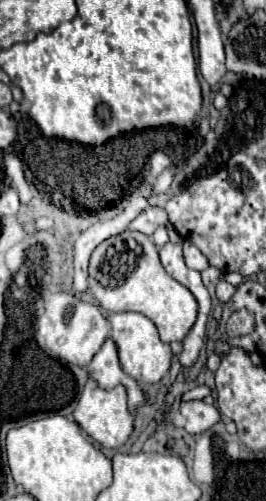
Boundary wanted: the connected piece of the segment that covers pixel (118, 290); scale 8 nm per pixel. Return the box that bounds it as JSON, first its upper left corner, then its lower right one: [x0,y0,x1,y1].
[89,232,197,342]

